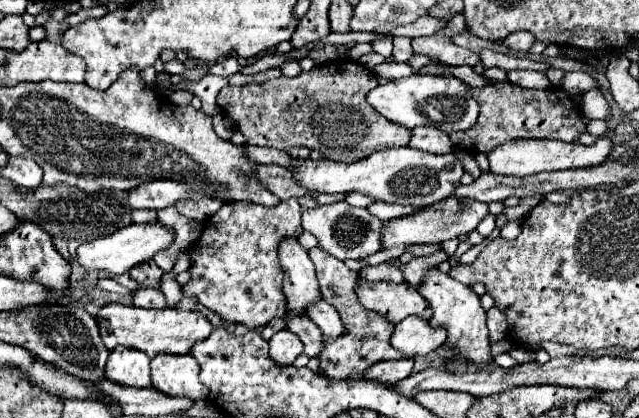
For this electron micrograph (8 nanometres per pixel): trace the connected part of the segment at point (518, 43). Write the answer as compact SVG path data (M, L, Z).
M517 31L517 33L509 35L509 37L505 37L501 43L503 43L505 47L513 49L513 51L527 53L529 47L535 43L535 39L533 39L533 35L529 35L529 31Z

